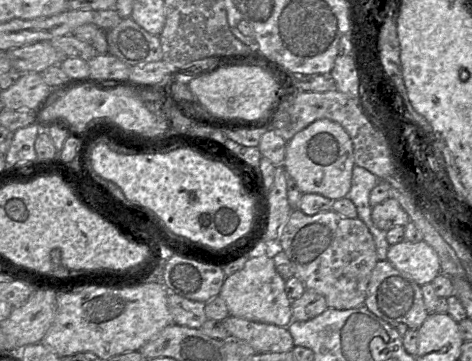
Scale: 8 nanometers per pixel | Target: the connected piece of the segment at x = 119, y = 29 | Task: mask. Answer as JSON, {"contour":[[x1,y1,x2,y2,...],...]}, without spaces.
{"contour":[[130,17,105,31,108,54,128,66,163,60,159,36,150,34]]}

